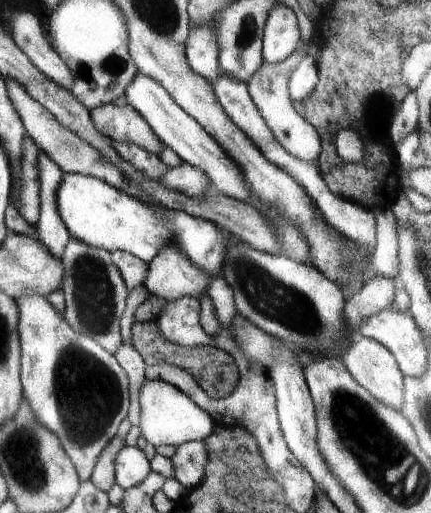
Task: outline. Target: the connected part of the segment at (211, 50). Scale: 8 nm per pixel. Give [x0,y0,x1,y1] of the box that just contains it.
[186,23,219,85]

